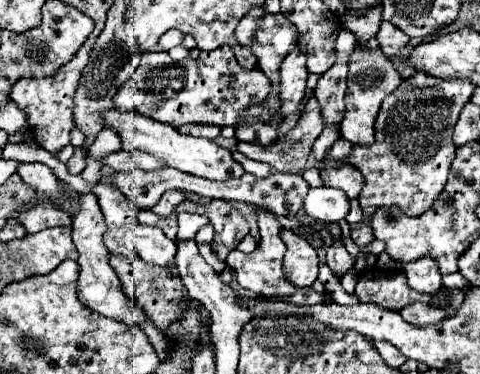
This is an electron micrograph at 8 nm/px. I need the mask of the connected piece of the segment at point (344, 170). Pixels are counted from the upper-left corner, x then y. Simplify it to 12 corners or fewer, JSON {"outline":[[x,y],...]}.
{"outline":[[344,138],[320,162],[326,186],[356,198],[364,178],[346,158],[352,144]]}

